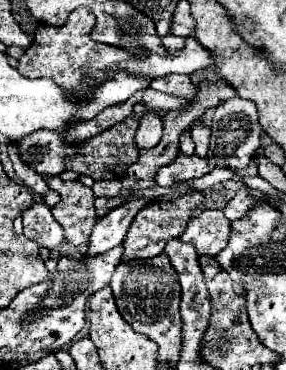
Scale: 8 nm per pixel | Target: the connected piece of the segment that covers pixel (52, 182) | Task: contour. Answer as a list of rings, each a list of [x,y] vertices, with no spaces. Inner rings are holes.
[[[57,176],[47,180],[47,186],[59,192],[61,202],[51,208],[53,218],[65,230],[67,242],[81,246],[89,242],[89,234],[95,226],[95,206],[93,206],[93,190],[85,184],[77,182],[63,182]]]

